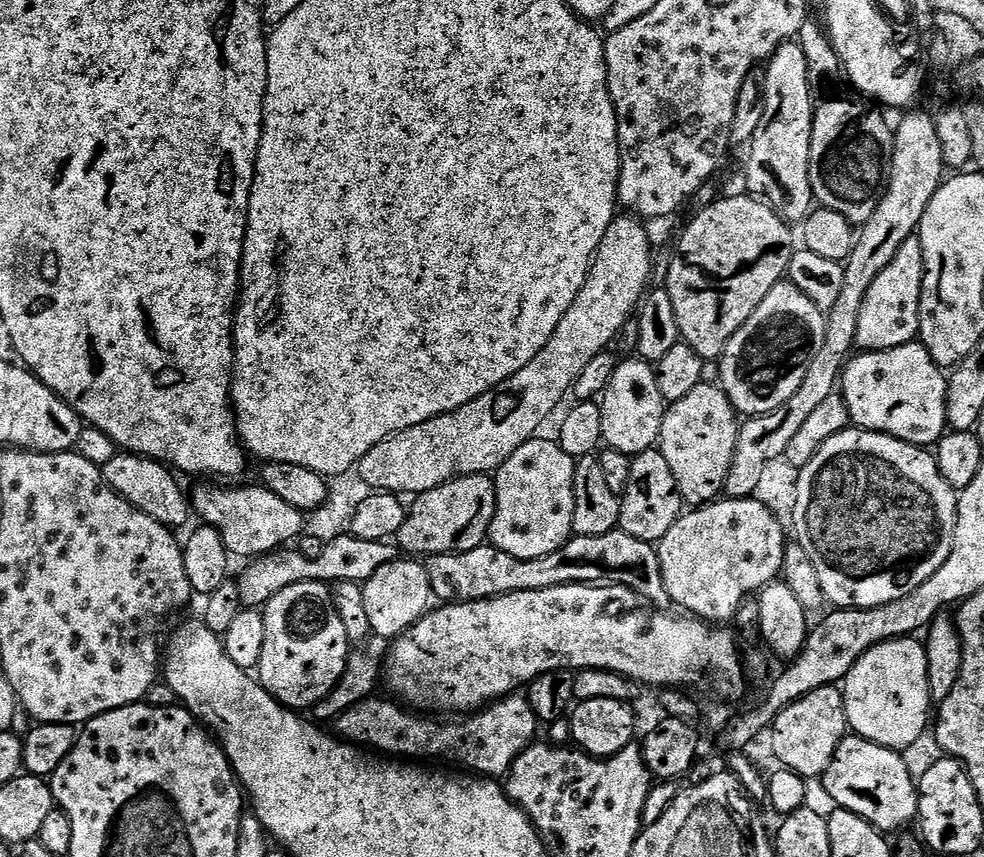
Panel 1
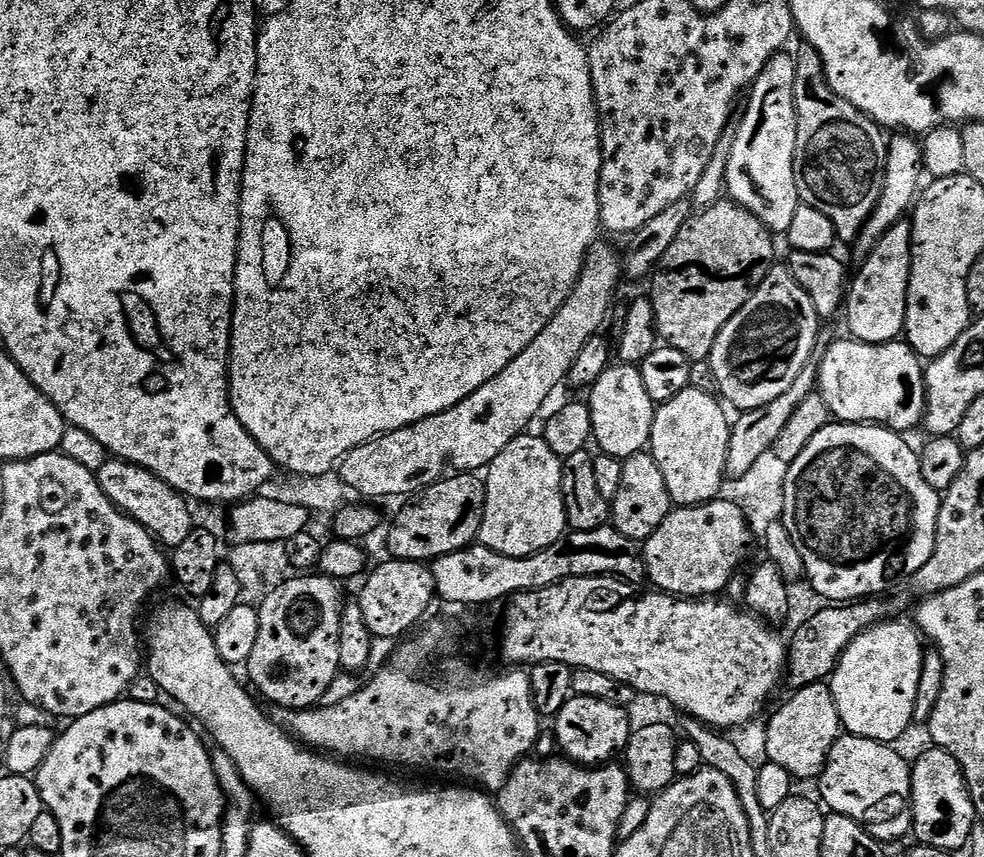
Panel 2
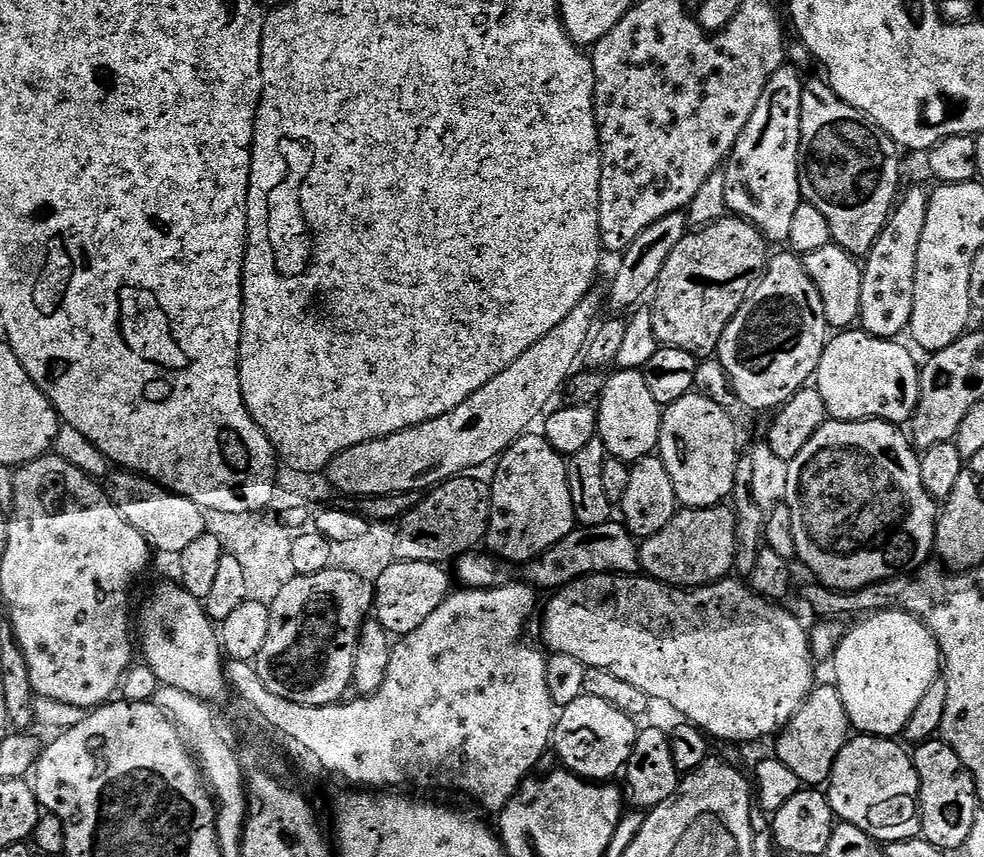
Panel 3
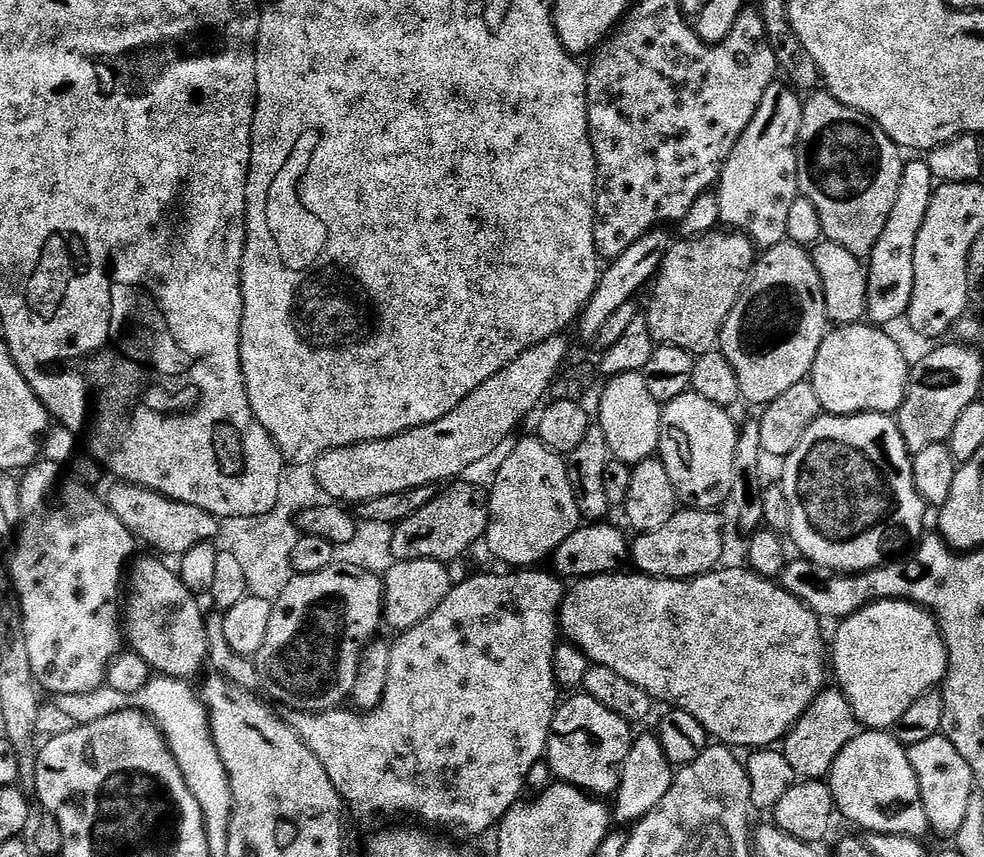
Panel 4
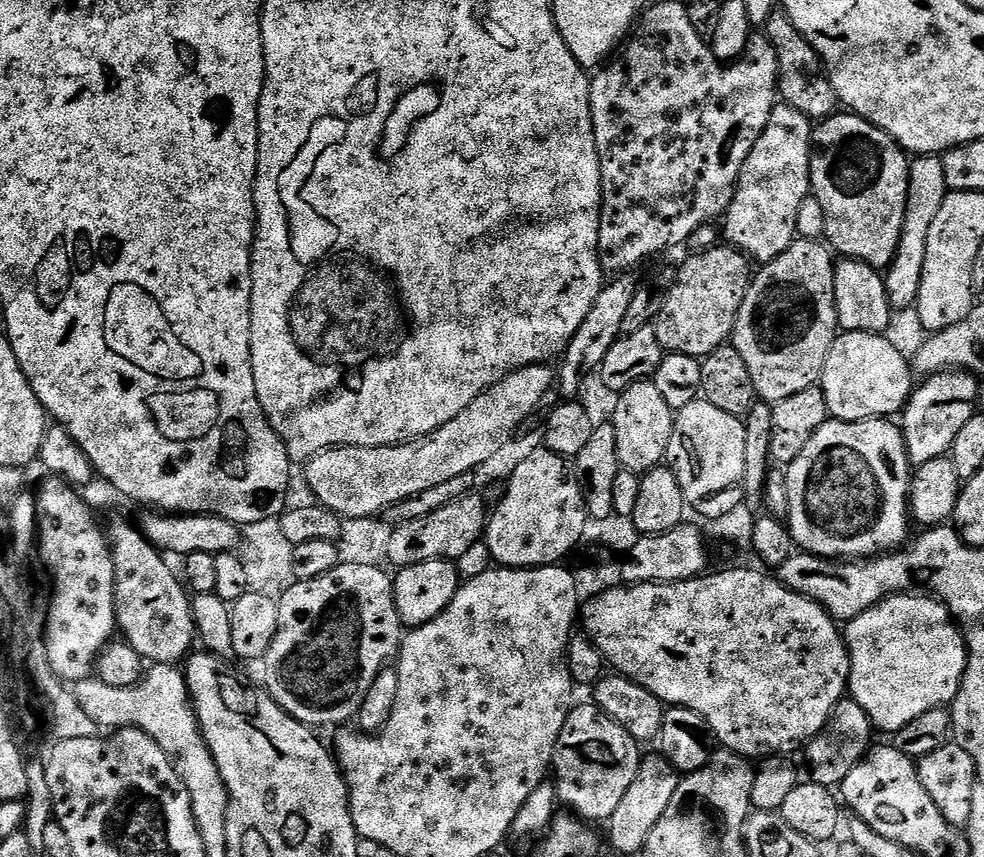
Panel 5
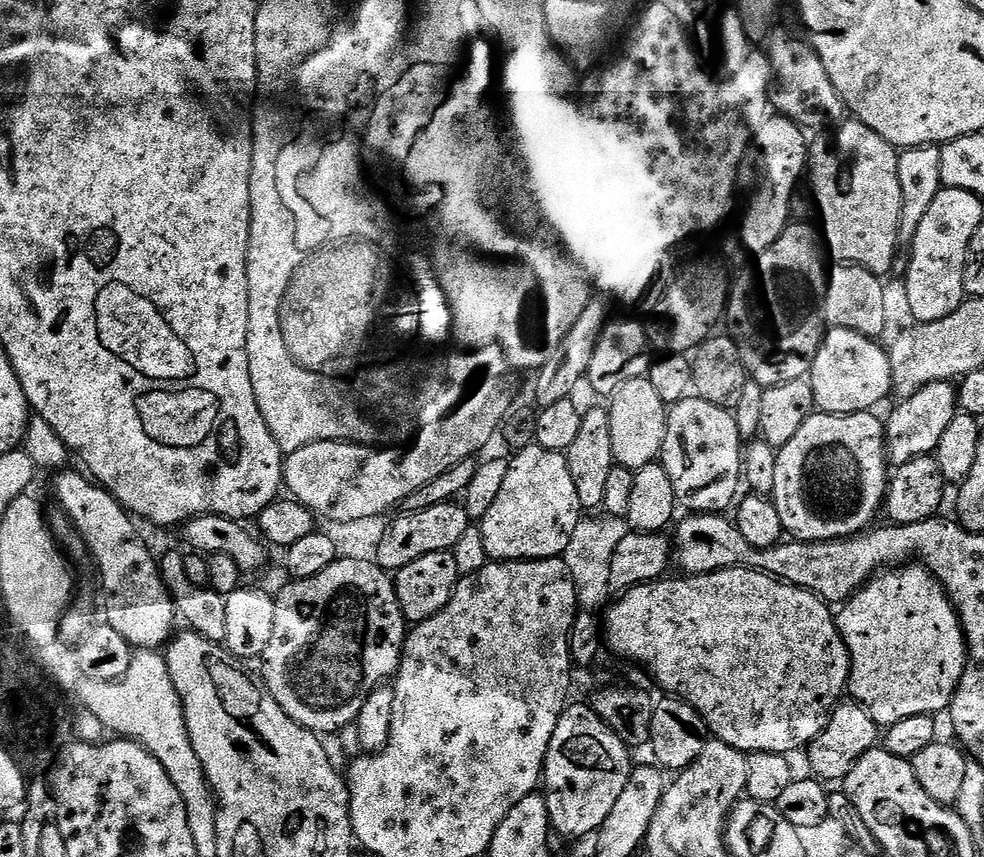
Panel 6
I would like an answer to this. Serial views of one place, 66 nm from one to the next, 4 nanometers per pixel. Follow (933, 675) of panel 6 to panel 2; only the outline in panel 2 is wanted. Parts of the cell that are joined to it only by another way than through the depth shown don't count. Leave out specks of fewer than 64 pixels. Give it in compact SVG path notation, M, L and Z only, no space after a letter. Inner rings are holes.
M889 622L868 628L846 651L830 677L843 731L895 745L916 720L919 684L922 682L926 644L911 623Z

